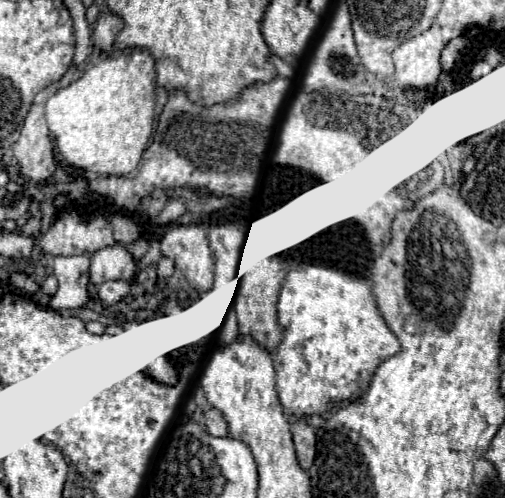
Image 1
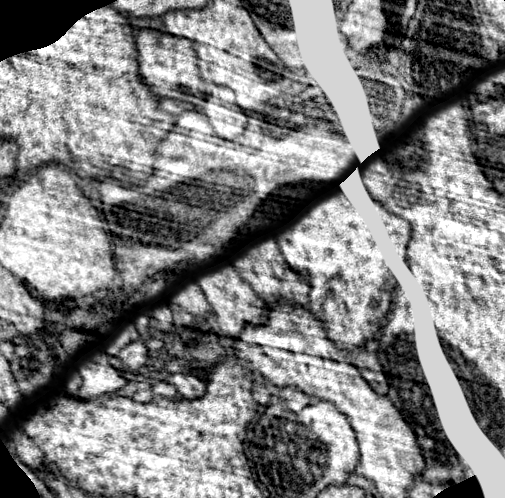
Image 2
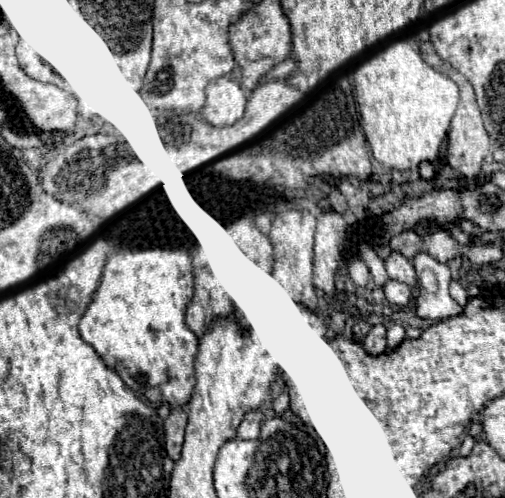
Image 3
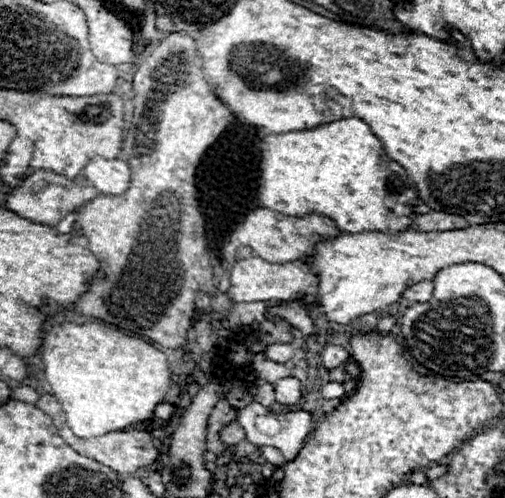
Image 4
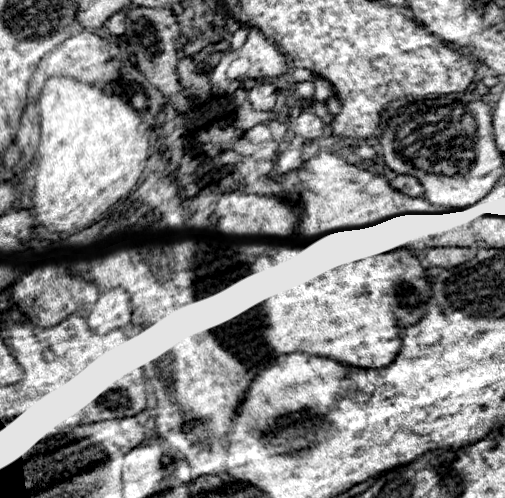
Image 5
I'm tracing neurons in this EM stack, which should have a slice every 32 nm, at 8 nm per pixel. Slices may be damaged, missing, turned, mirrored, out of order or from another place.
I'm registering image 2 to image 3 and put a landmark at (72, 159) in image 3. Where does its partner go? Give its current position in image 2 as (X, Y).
(371, 79)

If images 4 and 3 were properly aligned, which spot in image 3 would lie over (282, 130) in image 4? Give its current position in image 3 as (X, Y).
(103, 257)

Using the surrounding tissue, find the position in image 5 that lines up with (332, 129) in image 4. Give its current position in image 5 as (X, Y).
(354, 357)

